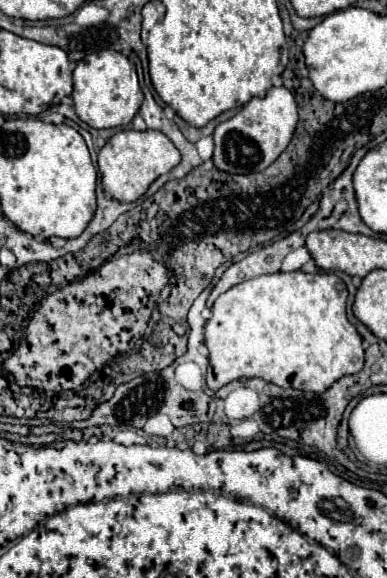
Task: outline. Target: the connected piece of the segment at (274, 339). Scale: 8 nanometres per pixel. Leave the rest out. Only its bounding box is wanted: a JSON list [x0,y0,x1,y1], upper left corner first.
[204,270,364,394]

